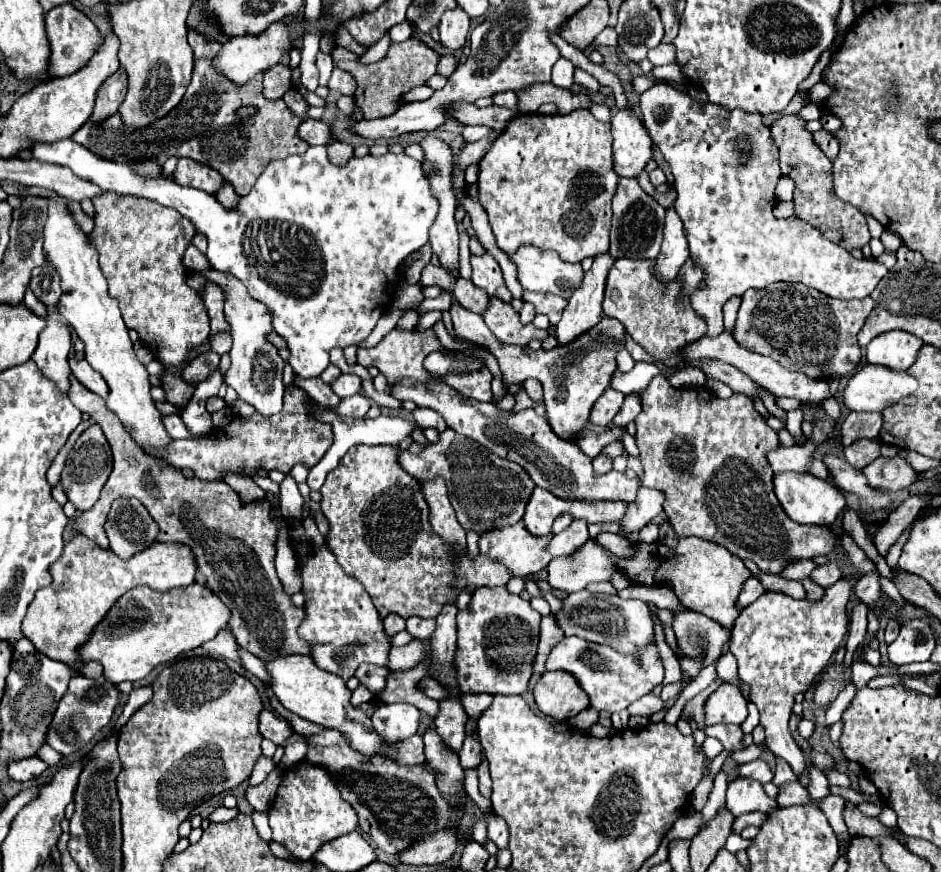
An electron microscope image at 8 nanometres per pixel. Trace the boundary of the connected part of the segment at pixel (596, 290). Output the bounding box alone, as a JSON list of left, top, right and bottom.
[556,252,616,344]

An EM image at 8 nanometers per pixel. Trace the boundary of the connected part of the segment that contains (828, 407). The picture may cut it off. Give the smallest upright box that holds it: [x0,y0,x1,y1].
[822,398,842,422]

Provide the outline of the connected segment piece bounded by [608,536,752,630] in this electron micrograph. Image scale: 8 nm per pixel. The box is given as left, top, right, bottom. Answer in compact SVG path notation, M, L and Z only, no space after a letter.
M696 536L678 538L676 546L666 546L660 542L660 552L654 548L644 548L636 550L634 556L630 558L618 558L612 552L608 552L608 556L616 562L616 568L624 572L634 584L642 586L670 584L684 606L702 612L708 618L714 618L728 630L734 626L734 620L740 614L736 610L736 598L742 590L744 580L752 574L744 566L744 562L734 554L730 554L724 546L712 544Z

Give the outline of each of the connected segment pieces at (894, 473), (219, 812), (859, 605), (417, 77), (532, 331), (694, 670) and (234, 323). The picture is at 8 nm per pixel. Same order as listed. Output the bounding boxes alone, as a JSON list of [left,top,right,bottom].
[[862,458,918,492],[210,806,240,822],[843,602,868,669],[330,34,440,118],[482,298,548,346],[680,654,704,676],[195,271,284,414]]

